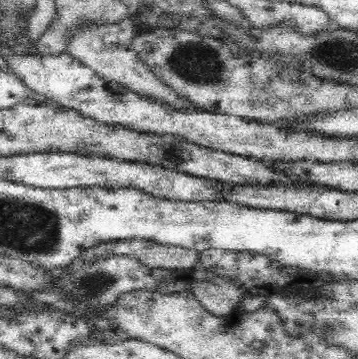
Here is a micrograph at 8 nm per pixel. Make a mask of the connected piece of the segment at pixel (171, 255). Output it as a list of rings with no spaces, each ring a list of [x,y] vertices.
[[[131,238],[118,240],[106,245],[99,245],[91,250],[92,258],[108,255],[125,255],[136,258],[147,268],[164,268],[167,270],[185,270],[196,265],[198,252],[181,246],[161,244],[152,240]]]

